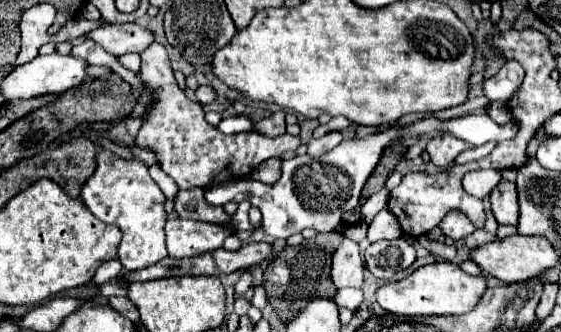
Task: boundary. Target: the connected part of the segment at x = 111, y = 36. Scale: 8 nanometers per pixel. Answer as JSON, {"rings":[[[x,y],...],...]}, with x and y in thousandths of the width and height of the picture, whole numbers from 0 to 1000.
{"rings":[[[242,69],[182,75],[153,99],[153,117],[182,136],[182,148],[203,172],[217,172],[221,160],[250,160],[275,123],[271,99]]]}

